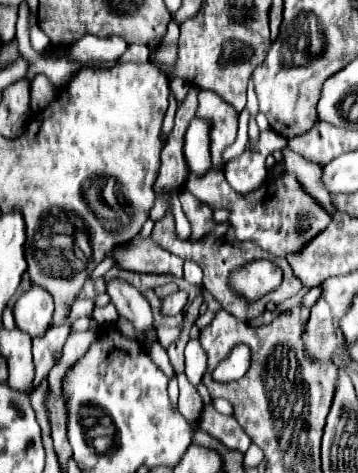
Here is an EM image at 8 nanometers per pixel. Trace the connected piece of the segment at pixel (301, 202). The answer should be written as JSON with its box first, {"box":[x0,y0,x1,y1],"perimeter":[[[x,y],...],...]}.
{"box":[186,169,330,257],"perimeter":[[[210,169],[202,177],[196,177],[192,173],[186,181],[186,187],[200,201],[206,201],[208,205],[212,205],[212,209],[228,207],[230,209],[228,223],[236,231],[236,237],[240,241],[244,241],[248,237],[258,237],[258,245],[276,257],[286,257],[288,251],[292,253],[292,251],[300,249],[300,245],[304,245],[304,241],[308,241],[308,237],[314,237],[316,233],[320,233],[320,229],[326,229],[326,225],[330,221],[330,215],[308,193],[302,191],[298,181],[290,173],[284,173],[276,179],[266,179],[260,189],[256,189],[248,195],[236,193],[228,185],[228,181],[220,169]]]}

